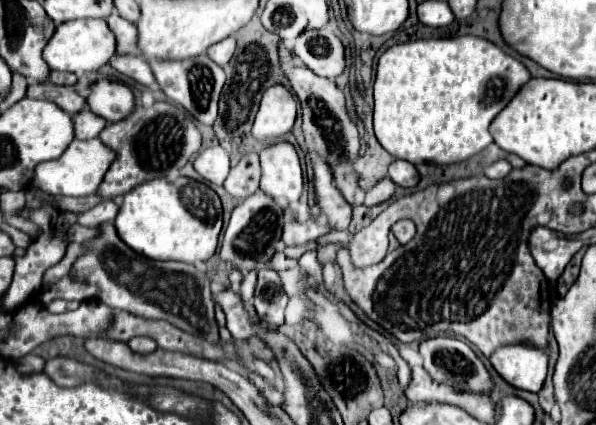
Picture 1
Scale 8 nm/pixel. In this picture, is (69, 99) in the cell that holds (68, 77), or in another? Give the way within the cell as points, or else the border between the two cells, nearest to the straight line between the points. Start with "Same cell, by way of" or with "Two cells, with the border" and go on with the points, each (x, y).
Two cells, with the border (49, 81), (52, 84), (67, 86), (68, 88), (74, 89)

